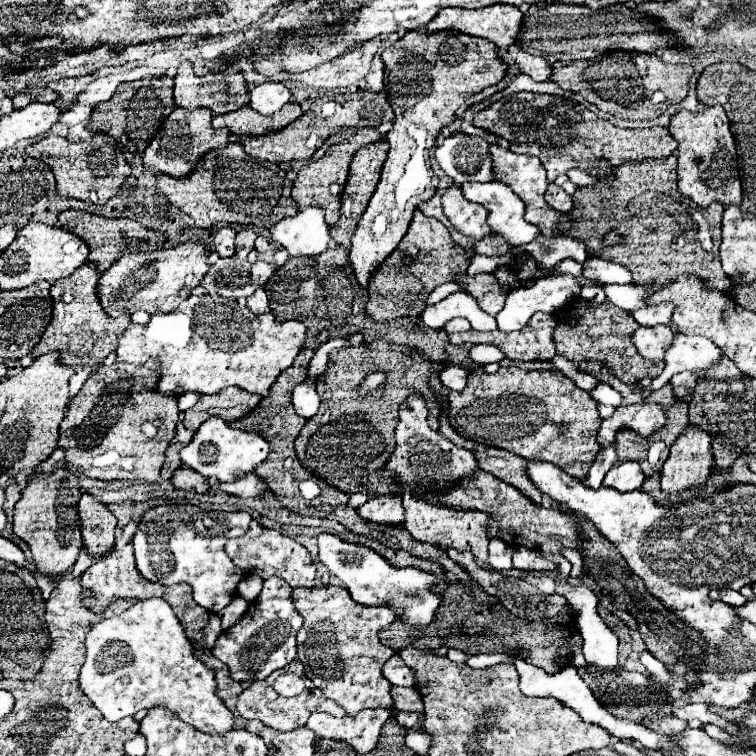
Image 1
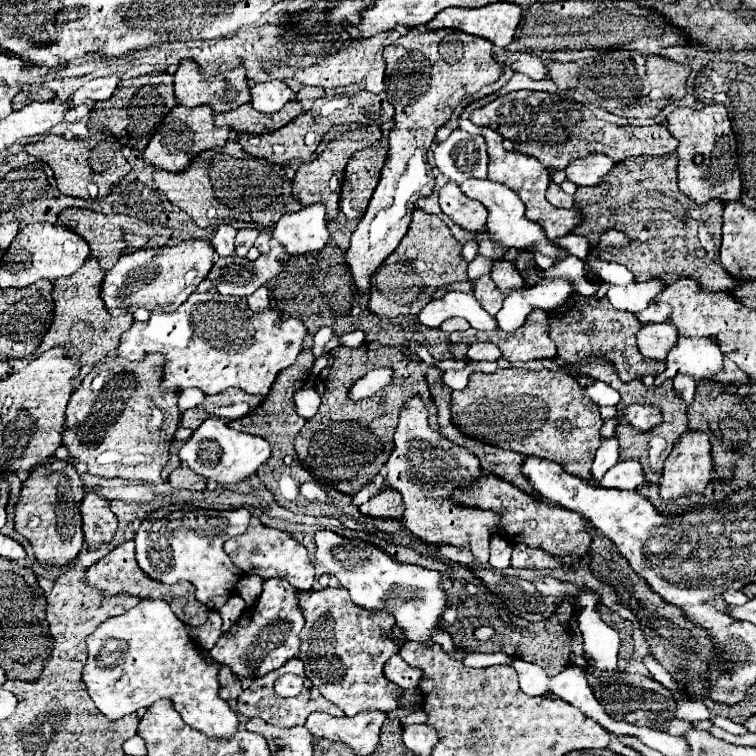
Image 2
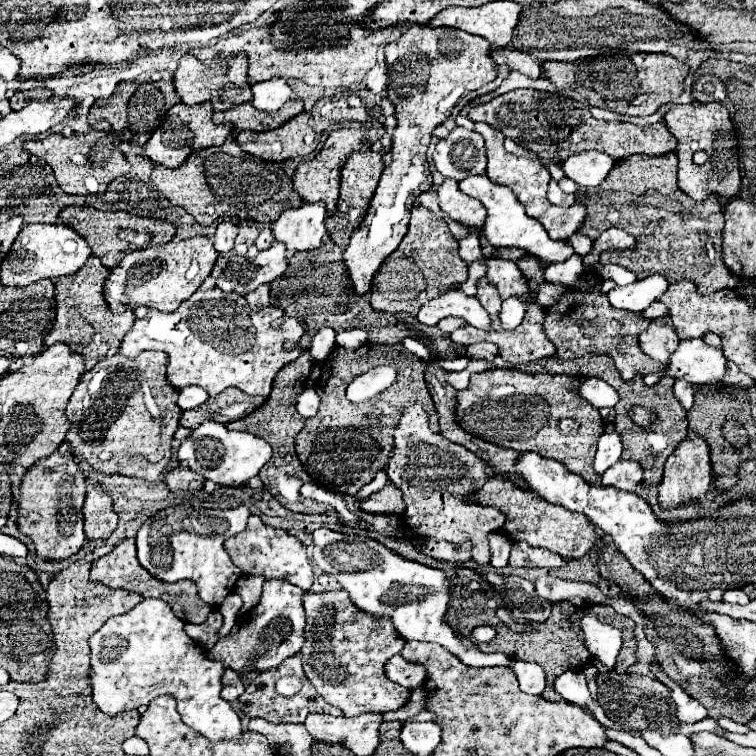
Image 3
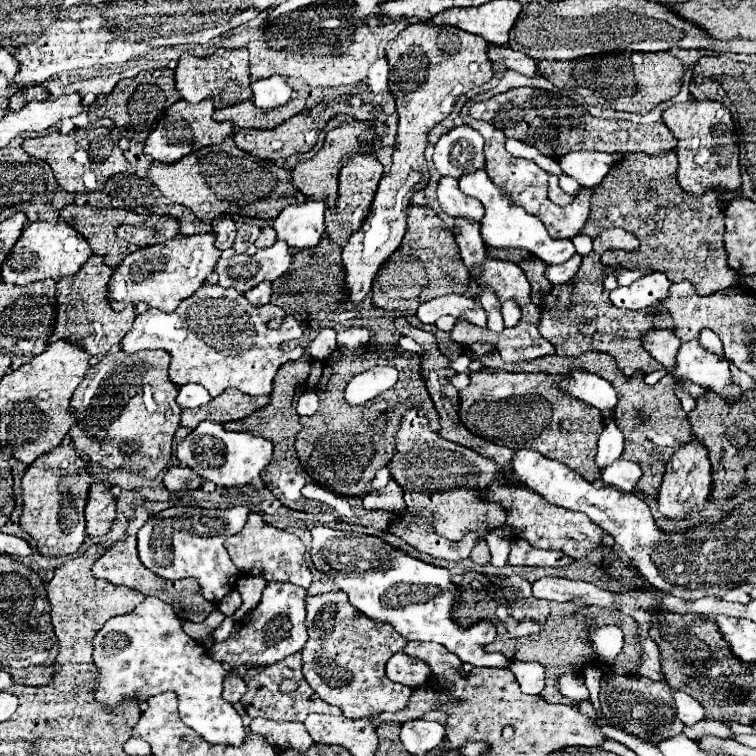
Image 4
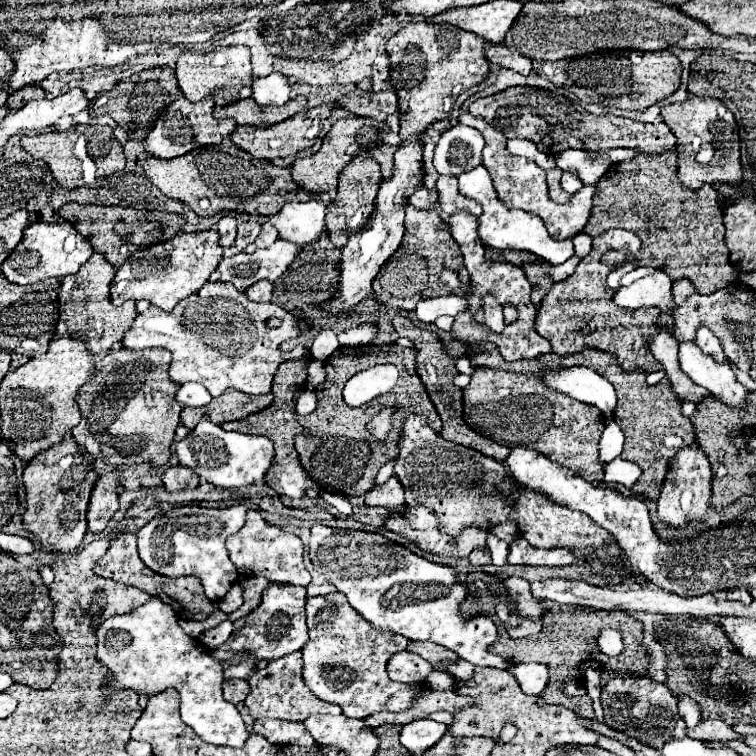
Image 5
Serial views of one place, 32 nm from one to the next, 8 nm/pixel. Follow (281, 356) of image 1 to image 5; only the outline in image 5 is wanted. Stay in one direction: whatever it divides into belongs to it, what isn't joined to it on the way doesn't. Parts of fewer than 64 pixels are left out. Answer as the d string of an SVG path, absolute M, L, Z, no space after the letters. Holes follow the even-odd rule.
M206 282L172 312L156 306L140 312L122 338L122 346L128 350L154 346L170 350L172 382L198 382L216 398L226 388L236 388L246 394L270 392L278 366L286 360L300 360L306 354L304 346L294 344L300 334L294 316L280 306L252 302L232 284Z

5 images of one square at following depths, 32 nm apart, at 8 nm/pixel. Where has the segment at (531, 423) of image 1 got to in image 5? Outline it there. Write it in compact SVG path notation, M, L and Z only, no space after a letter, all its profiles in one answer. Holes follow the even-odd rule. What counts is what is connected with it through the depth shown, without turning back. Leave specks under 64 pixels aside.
M494 368L474 370L470 384L462 390L462 416L474 432L498 444L536 450L588 482L602 480L602 464L598 462L598 440L604 430L602 412L548 388L536 374L512 374Z

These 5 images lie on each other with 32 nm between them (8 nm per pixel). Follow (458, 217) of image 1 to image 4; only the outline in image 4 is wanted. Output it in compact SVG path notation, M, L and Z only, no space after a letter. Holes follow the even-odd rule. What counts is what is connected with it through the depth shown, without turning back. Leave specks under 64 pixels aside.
M442 178L438 184L438 202L444 214L452 218L466 218L480 222L484 216L484 206L476 202L474 198L468 198L460 192L458 180L454 178Z

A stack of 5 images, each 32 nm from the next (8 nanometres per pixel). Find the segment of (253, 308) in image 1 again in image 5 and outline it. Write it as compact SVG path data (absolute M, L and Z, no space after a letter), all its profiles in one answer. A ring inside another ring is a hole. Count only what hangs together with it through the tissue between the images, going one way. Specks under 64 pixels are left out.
M260 280L258 284L250 286L246 290L246 294L254 302L270 302L270 298L272 298L272 284L268 280Z

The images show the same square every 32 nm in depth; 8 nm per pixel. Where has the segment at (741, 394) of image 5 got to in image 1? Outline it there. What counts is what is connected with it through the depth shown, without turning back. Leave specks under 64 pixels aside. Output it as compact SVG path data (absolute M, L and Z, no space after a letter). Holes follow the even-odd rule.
M676 332L674 340L664 356L664 372L652 380L648 388L644 388L642 398L646 400L652 390L662 388L674 374L678 372L704 372L708 366L714 366L720 358L720 348L716 348L708 338L702 336L686 336Z

